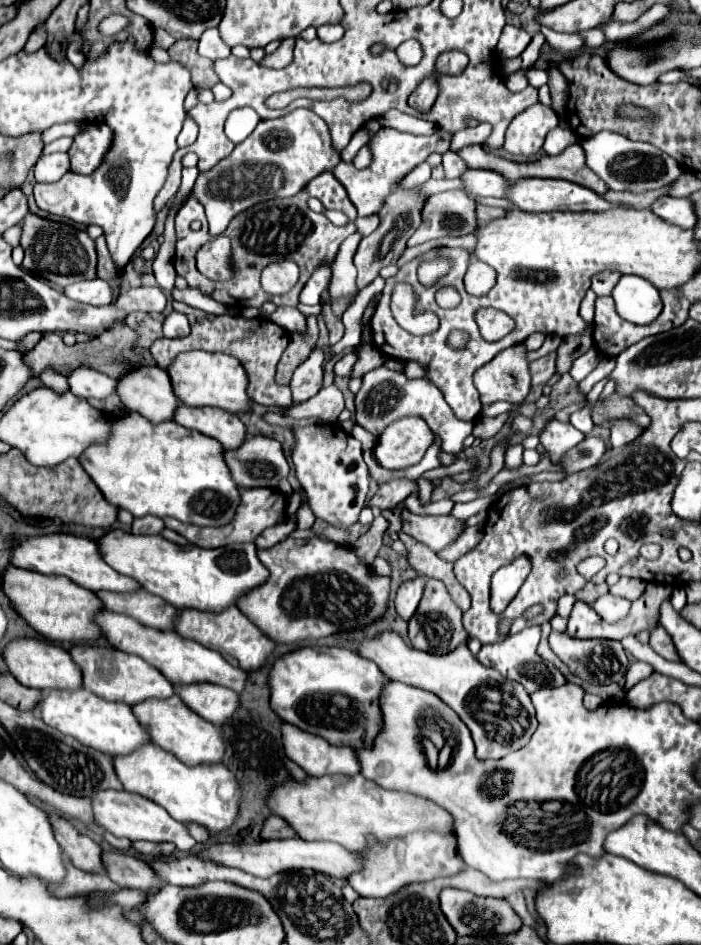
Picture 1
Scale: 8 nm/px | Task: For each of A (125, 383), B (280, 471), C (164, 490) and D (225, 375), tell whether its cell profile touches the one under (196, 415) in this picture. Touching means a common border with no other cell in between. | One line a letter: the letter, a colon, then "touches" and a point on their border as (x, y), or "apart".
A: touches (175, 411)
B: touches (237, 447)
C: touches (200, 433)
D: touches (209, 406)

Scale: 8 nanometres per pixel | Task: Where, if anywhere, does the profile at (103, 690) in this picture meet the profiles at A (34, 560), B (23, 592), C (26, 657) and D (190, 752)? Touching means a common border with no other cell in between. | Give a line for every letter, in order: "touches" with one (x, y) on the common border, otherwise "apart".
A: apart
B: touches (80, 644)
C: touches (78, 665)
D: touches (153, 698)

